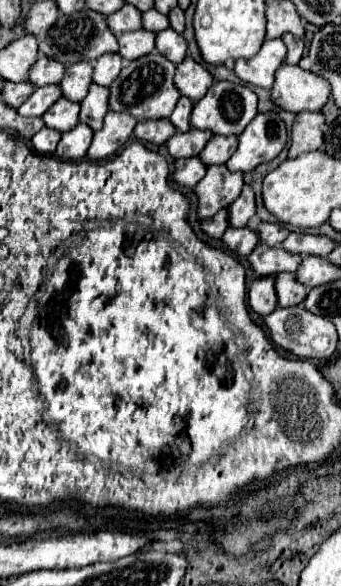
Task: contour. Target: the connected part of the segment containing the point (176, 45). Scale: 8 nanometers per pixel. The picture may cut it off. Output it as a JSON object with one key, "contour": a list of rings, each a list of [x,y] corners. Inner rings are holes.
{"contour":[[[166,28],[156,34],[156,50],[160,54],[166,54],[166,58],[170,58],[174,64],[178,64],[186,56],[188,42],[174,28]]]}

